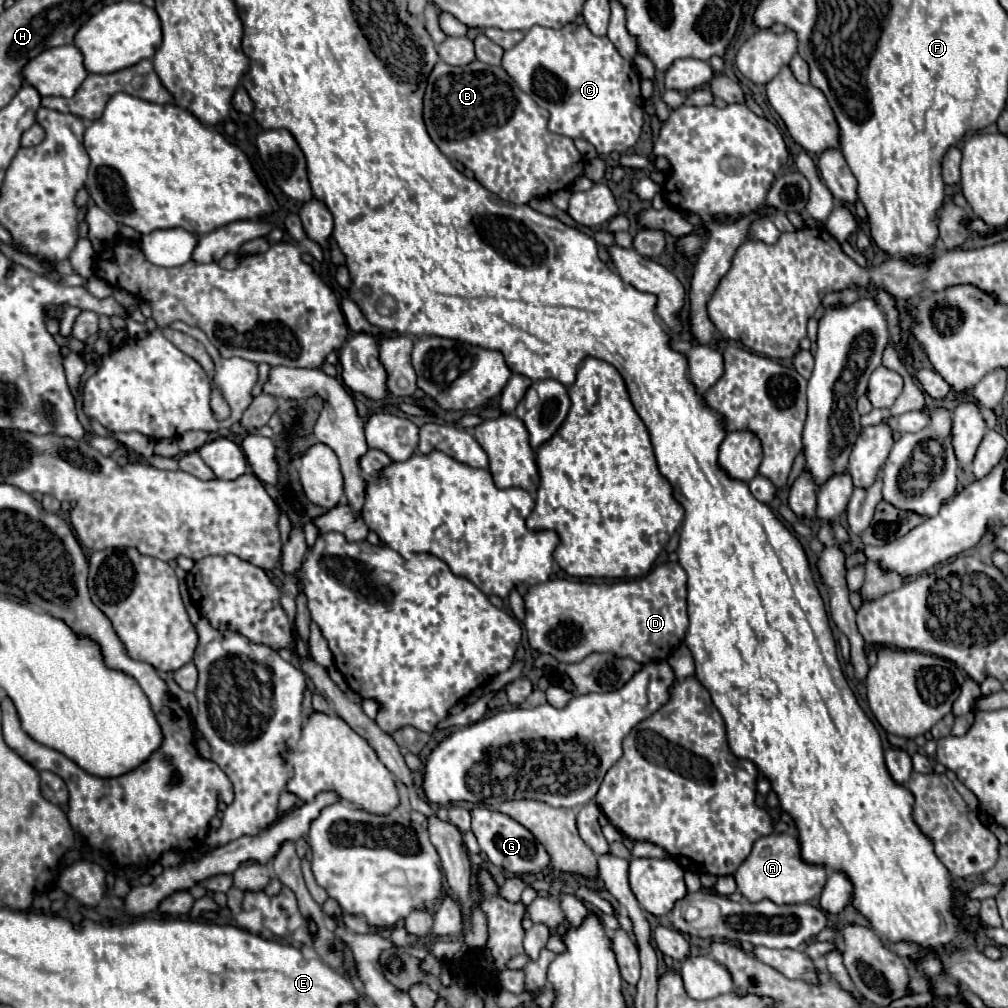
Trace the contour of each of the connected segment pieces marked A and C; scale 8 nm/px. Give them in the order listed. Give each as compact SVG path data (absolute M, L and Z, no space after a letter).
M772 833L754 843L750 857L734 873L738 891L748 901L772 899L774 903L806 903L820 897L826 885L826 867L806 863L800 855L798 837L788 833Z
M570 23L568 27L562 27L560 31L556 31L556 29L546 29L546 27L532 27L516 47L512 47L510 51L504 53L502 67L504 67L504 71L508 71L508 75L518 83L518 87L520 87L524 93L528 93L540 107L548 109L548 113L550 113L548 129L550 129L552 133L566 135L566 137L570 137L570 139L576 139L576 137L586 139L588 143L592 143L592 145L596 147L596 151L598 151L600 157L606 157L606 155L610 155L610 153L614 153L614 151L616 151L616 153L622 153L622 151L628 151L630 147L634 147L636 141L638 141L638 137L640 137L640 133L642 133L642 125L644 125L644 109L642 109L644 99L642 99L642 93L640 93L640 75L636 73L632 61L626 61L626 59L622 61L622 59L624 59L624 57L616 51L616 47L610 43L608 37L596 37L596 35L592 35L584 25Z

